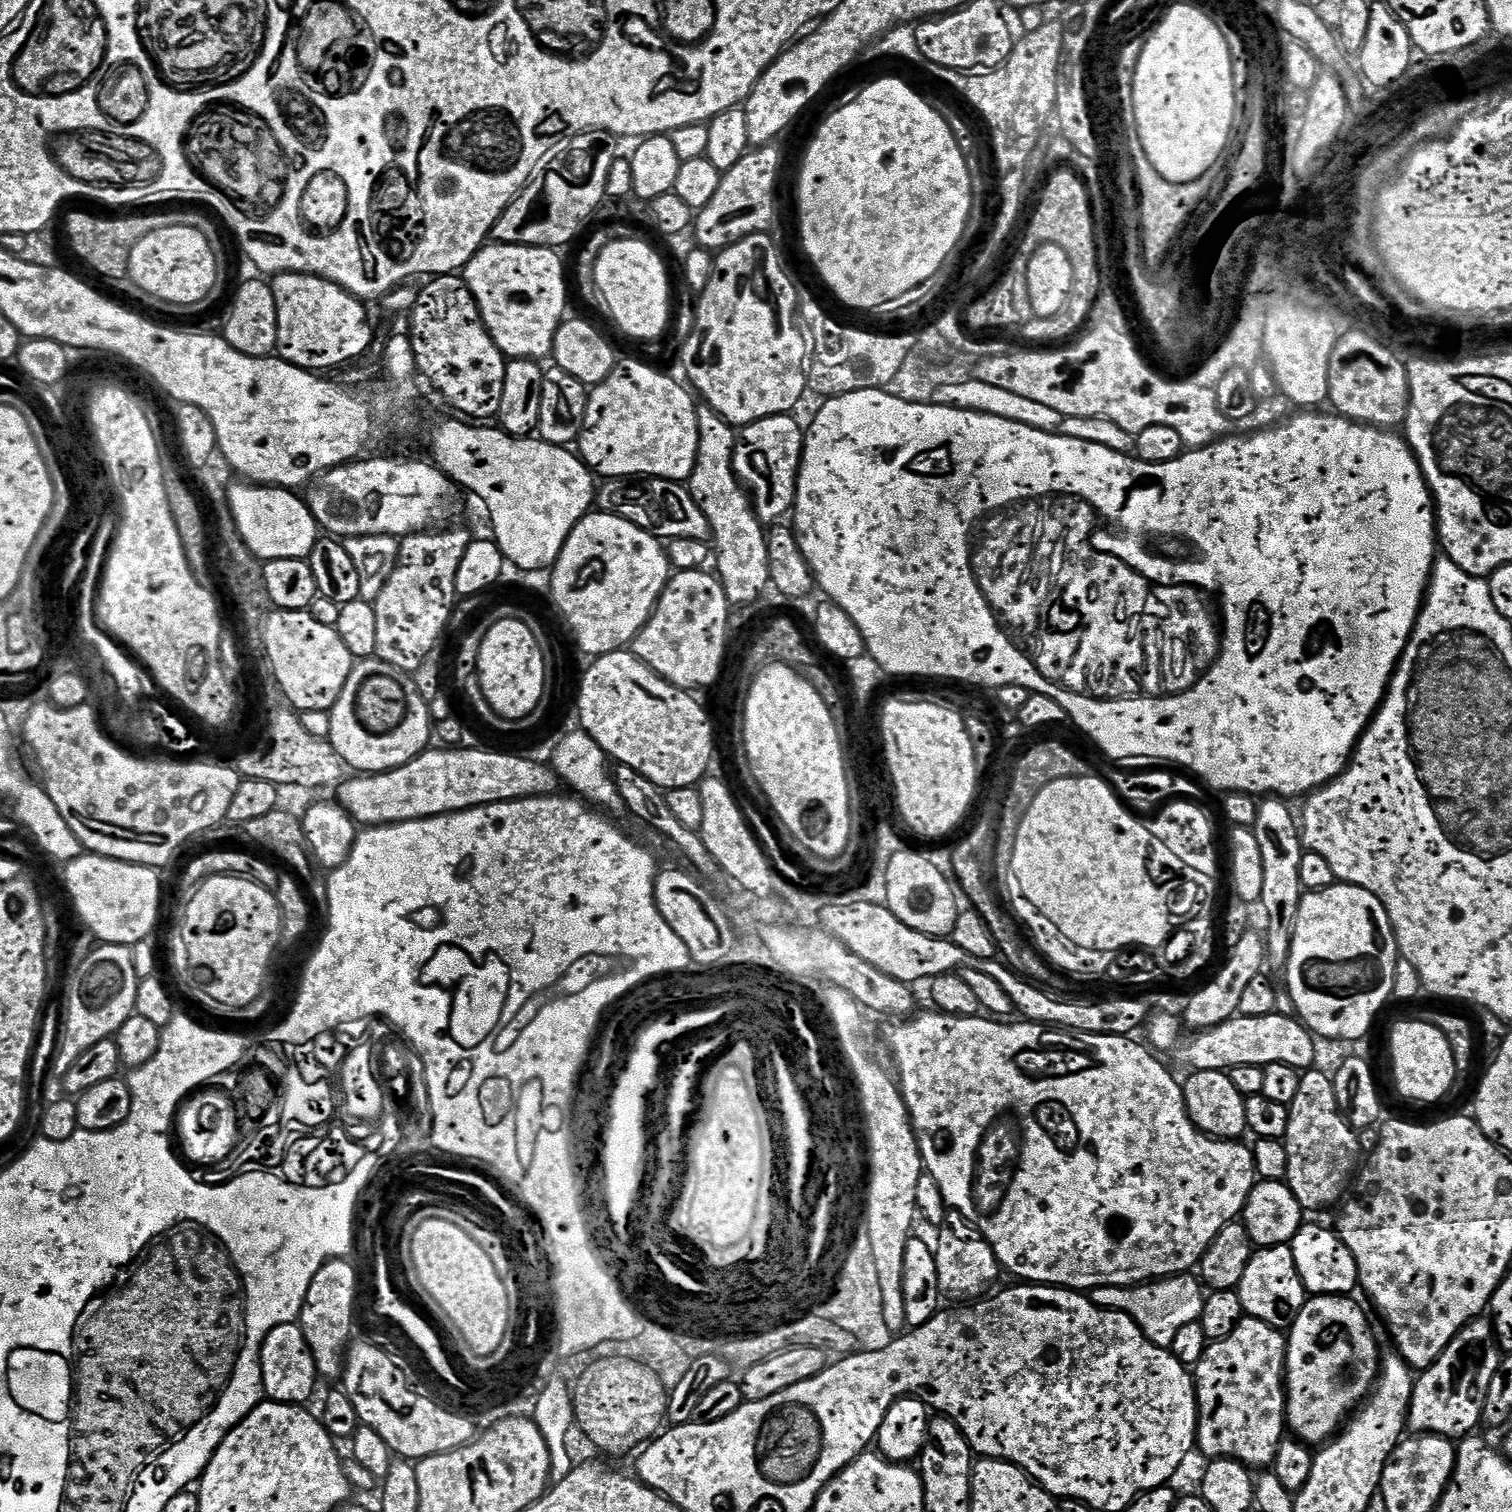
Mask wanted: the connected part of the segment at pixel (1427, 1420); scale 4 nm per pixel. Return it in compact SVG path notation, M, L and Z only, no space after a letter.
M1477 1318L1468 1323L1444 1353L1415 1377L1407 1431L1445 1436L1453 1442L1473 1435L1481 1427L1490 1378L1498 1374L1501 1359L1502 1349L1491 1319Z

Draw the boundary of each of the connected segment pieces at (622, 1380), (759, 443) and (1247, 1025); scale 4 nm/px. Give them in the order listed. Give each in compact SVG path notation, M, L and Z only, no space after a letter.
M602 1358L575 1381L572 1393L575 1423L602 1451L620 1456L631 1448L639 1449L665 1427L669 1395L669 1389L662 1386L658 1374L646 1370L642 1362L630 1362L630 1358Z
M791 414L762 418L753 424L743 425L739 433L733 450L733 470L750 493L756 516L764 526L783 521L793 511L805 435L806 432L799 428Z
M1273 1014L1262 1018L1235 1015L1219 1026L1193 1033L1184 1048L1184 1054L1195 1071L1230 1071L1234 1067L1261 1067L1270 1063L1284 1063L1297 1070L1311 1069L1317 1062L1317 1037L1313 1036L1299 1019L1291 1015Z

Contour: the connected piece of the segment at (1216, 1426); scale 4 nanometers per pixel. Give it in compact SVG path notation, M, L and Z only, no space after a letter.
M1245 1316L1242 1322L1238 1322L1237 1328L1227 1338L1211 1341L1208 1349L1200 1356L1196 1368L1194 1364L1194 1379L1196 1381L1196 1401L1200 1407L1200 1422L1196 1431L1196 1442L1199 1451L1204 1451L1208 1458L1222 1460L1241 1460L1252 1470L1264 1470L1275 1465L1278 1446L1286 1438L1286 1385L1284 1383L1284 1371L1286 1371L1286 1354L1288 1353L1288 1338L1281 1329L1270 1326L1253 1316Z

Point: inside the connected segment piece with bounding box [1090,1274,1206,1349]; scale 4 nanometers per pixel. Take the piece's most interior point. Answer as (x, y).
(1161, 1309)

